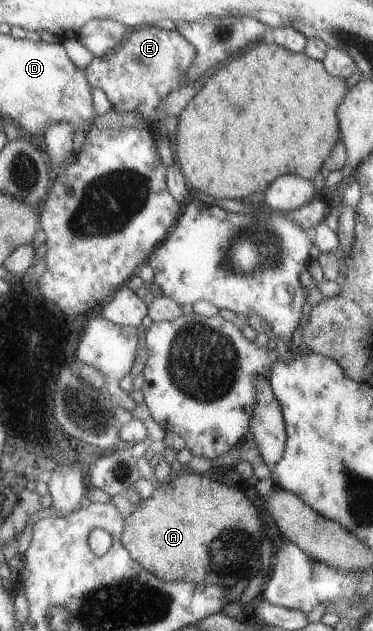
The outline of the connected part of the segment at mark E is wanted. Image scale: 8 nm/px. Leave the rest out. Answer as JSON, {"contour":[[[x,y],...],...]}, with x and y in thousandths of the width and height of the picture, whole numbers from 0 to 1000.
{"contour":[[[378,41],[346,51],[340,63],[308,79],[306,86],[284,94],[252,94],[231,106],[228,114],[247,138],[273,141],[290,151],[290,157],[300,158],[306,171],[316,176],[370,179],[386,185],[386,192],[408,203],[410,209],[429,211],[432,208],[448,212],[469,209],[475,185],[450,185],[450,182],[424,185],[424,179],[413,173],[429,166],[429,160],[461,141],[493,136],[493,128],[501,127],[501,111],[512,106],[520,94],[523,74],[472,48],[437,48],[418,41]]]}

